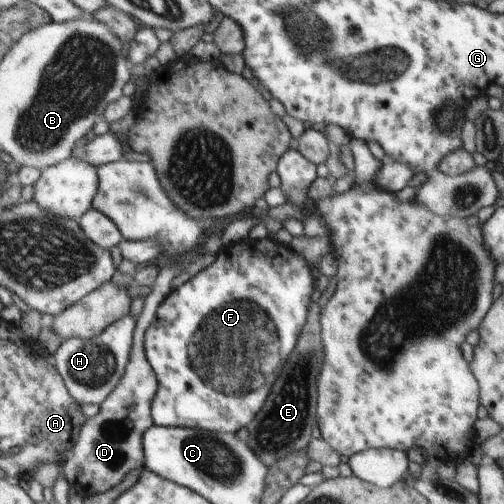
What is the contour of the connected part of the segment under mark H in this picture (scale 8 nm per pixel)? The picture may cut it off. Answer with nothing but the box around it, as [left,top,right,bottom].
[52,317,135,404]

